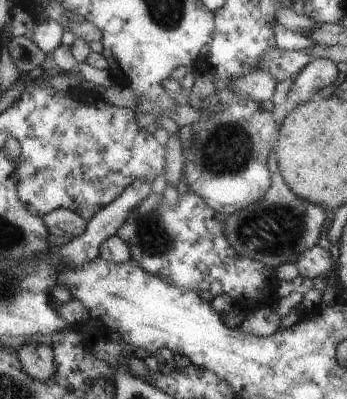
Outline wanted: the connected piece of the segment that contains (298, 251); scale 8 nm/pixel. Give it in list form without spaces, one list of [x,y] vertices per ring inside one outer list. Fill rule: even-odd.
[[[275,150],[270,151],[267,168],[272,172],[272,185],[261,201],[254,202],[245,210],[228,215],[226,235],[240,255],[264,262],[277,268],[285,262],[294,264],[299,257],[319,242],[319,236],[325,233],[329,217],[325,208],[301,198],[291,190],[279,166]]]

